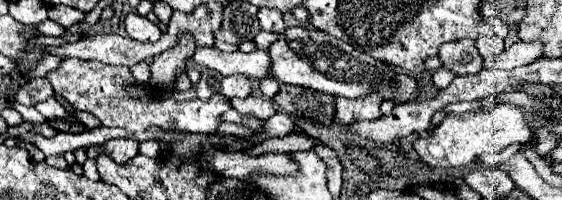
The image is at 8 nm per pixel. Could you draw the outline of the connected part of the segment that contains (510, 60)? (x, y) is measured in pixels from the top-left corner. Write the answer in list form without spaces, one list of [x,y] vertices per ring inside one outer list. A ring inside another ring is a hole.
[[[518,41],[508,51],[494,57],[492,61],[484,61],[484,67],[514,69],[514,67],[520,67],[520,65],[536,61],[540,55],[544,55],[544,45],[540,45],[540,41],[530,41],[530,43]]]

